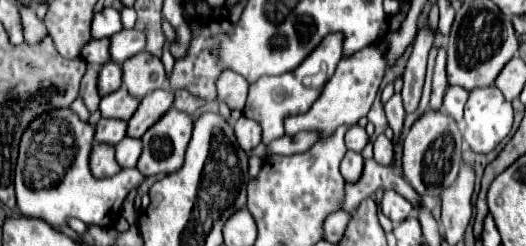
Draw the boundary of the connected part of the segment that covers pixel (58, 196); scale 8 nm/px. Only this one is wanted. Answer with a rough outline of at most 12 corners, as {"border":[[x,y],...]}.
{"border":[[44,112],[20,138],[18,210],[112,228],[134,168],[96,180],[96,126]]}

